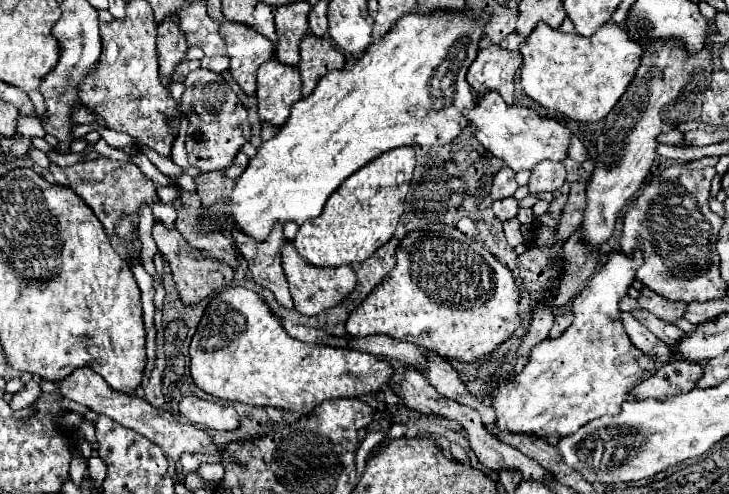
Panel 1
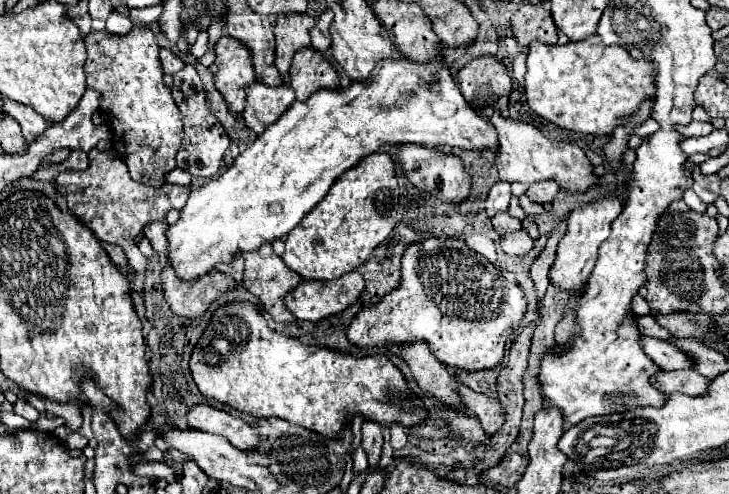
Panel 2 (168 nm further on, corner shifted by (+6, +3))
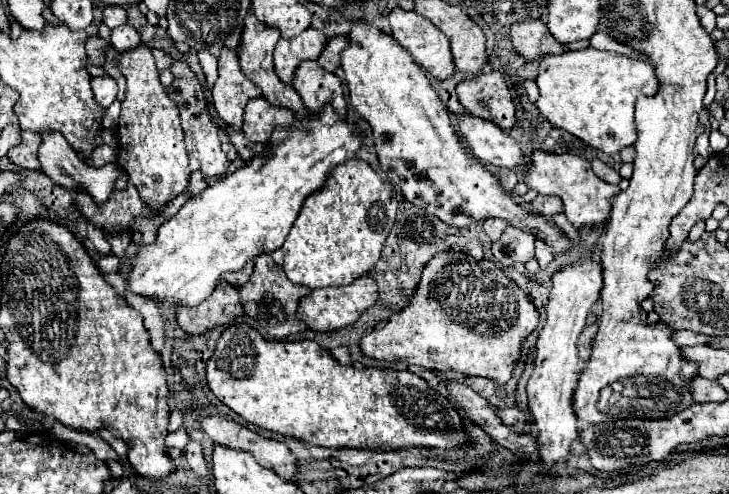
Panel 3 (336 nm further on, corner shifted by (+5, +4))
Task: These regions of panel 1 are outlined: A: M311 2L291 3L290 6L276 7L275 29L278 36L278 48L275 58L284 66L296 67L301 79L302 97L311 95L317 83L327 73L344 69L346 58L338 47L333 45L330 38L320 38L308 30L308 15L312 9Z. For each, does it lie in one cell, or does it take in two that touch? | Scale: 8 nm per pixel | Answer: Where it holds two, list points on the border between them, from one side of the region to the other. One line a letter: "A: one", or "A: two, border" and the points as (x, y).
A: two, border (309, 31), (299, 44), (297, 67)

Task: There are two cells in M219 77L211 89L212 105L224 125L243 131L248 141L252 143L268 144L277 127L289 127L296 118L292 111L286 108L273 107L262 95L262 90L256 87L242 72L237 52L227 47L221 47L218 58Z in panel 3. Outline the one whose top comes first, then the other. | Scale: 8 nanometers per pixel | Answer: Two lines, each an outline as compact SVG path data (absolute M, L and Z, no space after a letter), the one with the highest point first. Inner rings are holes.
M221 47L218 73L219 77L211 89L212 105L224 125L240 131L247 103L263 97L262 90L242 72L237 52L227 47Z
M263 97L250 100L242 117L244 132L252 143L268 144L277 127L289 127L296 118L292 111L286 108L273 107Z

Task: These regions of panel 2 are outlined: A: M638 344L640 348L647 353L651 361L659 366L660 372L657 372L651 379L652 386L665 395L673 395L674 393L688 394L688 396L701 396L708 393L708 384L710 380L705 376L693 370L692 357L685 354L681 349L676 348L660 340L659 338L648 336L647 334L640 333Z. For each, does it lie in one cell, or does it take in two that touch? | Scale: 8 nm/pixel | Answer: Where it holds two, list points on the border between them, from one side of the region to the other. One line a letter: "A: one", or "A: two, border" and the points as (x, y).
A: two, border (691, 367), (675, 370), (660, 371)

